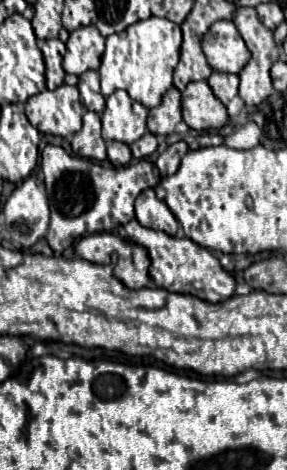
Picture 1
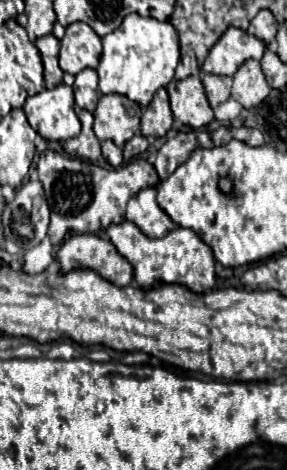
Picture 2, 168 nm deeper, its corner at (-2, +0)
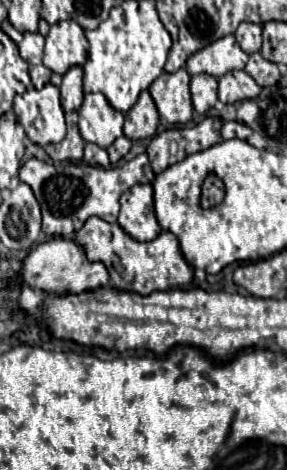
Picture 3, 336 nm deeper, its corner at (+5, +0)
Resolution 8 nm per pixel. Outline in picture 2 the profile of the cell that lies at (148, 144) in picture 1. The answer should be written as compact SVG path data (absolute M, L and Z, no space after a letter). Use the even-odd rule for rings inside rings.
M136 134L132 140L126 142L126 146L124 146L124 158L132 160L132 158L140 156L146 150L148 150L148 140L142 134Z

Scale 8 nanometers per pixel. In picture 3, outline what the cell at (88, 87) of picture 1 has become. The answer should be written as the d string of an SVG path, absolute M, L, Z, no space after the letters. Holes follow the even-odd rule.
M71 66L63 74L61 84L61 106L63 110L79 110L83 102L83 70L81 66Z

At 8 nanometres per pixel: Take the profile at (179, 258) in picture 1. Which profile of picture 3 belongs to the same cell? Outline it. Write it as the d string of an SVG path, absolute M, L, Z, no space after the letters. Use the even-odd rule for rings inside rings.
M89 218L75 234L75 242L83 248L89 262L103 262L113 286L125 292L151 294L155 290L173 290L193 280L193 268L185 262L179 242L171 232L161 232L151 242L137 242L123 232L119 224L109 224L101 218Z

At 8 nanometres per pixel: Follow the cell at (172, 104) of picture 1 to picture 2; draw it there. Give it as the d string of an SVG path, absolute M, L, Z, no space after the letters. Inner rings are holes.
M160 88L150 102L150 106L142 114L142 134L144 136L166 136L168 130L172 128L174 116L170 110L168 102L168 92L166 88Z

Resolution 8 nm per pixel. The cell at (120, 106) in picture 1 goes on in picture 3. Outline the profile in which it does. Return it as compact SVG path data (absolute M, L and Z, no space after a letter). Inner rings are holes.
M85 94L79 108L79 132L85 142L109 148L123 134L125 116L109 106L103 94Z

